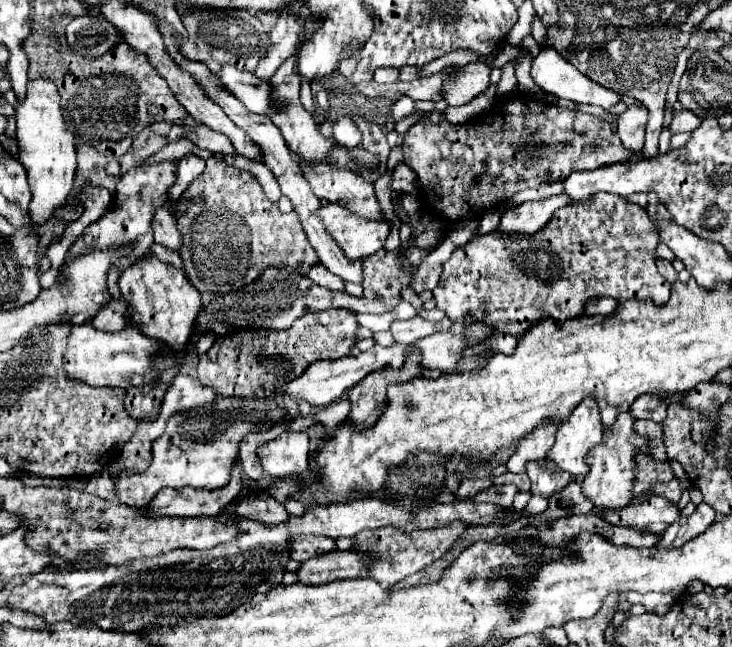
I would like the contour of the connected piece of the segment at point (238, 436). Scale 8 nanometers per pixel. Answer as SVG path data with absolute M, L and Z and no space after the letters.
M217 397L199 411L175 415L165 433L153 443L153 461L143 473L121 473L113 479L113 495L131 507L149 507L159 489L219 489L227 485L231 463L239 459L239 441L251 431L251 419L263 411L273 419L283 419L283 407L263 407L259 399L223 399Z

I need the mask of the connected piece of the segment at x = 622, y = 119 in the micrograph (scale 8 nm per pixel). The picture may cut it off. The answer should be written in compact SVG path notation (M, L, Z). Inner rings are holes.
M629 105L617 119L617 135L623 145L631 151L641 151L645 141L645 125L649 119L649 111L643 105Z

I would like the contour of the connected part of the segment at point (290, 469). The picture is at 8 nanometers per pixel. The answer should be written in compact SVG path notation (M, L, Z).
M285 431L273 441L257 449L263 471L271 477L301 475L309 467L309 437L307 433Z

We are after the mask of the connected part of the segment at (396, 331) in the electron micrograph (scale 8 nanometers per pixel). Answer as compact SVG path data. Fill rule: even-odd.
M413 317L413 319L407 319L407 321L395 321L391 325L391 335L395 337L397 343L403 343L403 345L409 345L409 343L415 343L419 341L421 337L427 337L431 333L437 333L437 331L447 331L451 325L451 321L445 317L439 325L433 325L421 317Z

